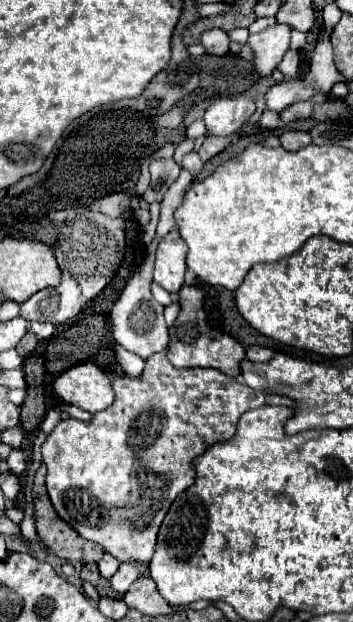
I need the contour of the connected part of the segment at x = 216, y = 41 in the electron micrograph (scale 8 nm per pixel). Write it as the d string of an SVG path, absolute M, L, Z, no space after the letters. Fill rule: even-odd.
M211 29L211 31L205 31L201 35L201 43L203 43L203 47L211 55L225 55L229 51L231 39L229 39L227 31L223 31L223 29Z

